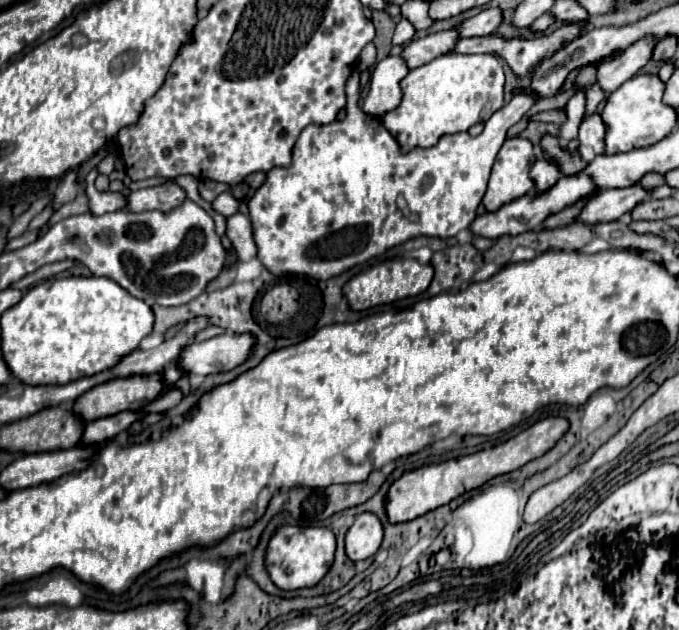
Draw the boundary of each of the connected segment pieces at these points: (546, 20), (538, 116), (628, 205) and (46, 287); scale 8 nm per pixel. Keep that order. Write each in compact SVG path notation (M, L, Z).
M543 14L543 16L539 16L531 26L529 26L529 32L533 32L533 34L541 34L541 32L545 32L549 26L553 24L553 20L551 20L551 16L547 16L547 14Z
M562 109L539 112L530 117L530 121L541 121L546 123L562 124L566 120L566 112Z
M641 184L603 190L583 204L575 220L589 226L599 222L613 222L621 218L625 212L631 212L631 208L635 208L635 204L643 202L645 198L647 198L647 192L641 188Z
M61 278L33 286L21 302L11 306L1 316L1 352L9 372L23 384L47 386L47 384L67 384L85 376L103 372L115 366L123 356L133 352L139 342L151 334L153 328L151 308L131 296L125 288L119 288L111 278Z

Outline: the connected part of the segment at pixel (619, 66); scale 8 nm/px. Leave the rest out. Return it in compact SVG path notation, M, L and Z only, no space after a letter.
M647 36L647 40L635 42L631 48L627 48L627 52L617 56L615 60L603 62L597 68L597 82L599 82L601 90L609 96L623 82L633 78L639 72L639 68L643 68L651 60L653 48L655 48L655 40L651 40Z

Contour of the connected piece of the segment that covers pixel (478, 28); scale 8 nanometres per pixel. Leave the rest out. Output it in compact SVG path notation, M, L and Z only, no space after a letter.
M485 8L477 16L463 20L455 30L457 30L459 38L487 36L497 28L499 22L501 22L501 10L499 8Z

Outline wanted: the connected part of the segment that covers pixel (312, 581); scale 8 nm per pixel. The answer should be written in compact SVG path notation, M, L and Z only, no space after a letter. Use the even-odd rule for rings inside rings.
M281 526L277 534L271 538L267 548L267 572L277 588L281 590L299 590L311 588L319 584L319 580L327 574L329 566L335 558L337 540L329 528L297 528L297 526Z

